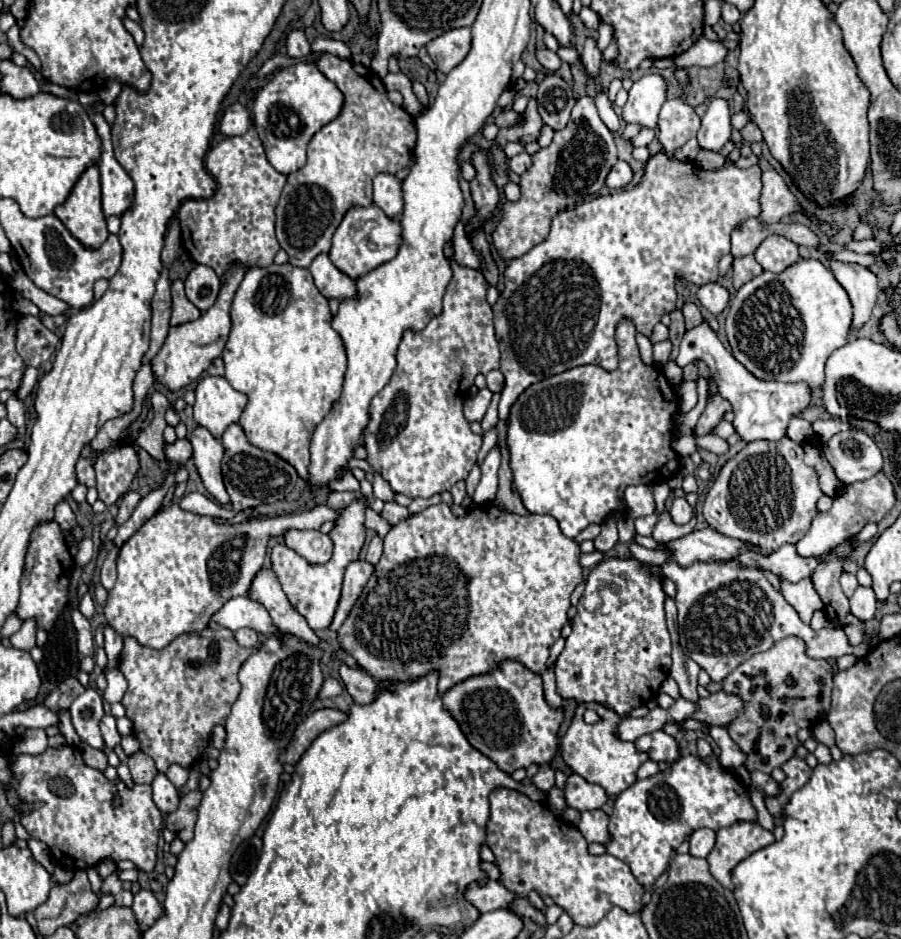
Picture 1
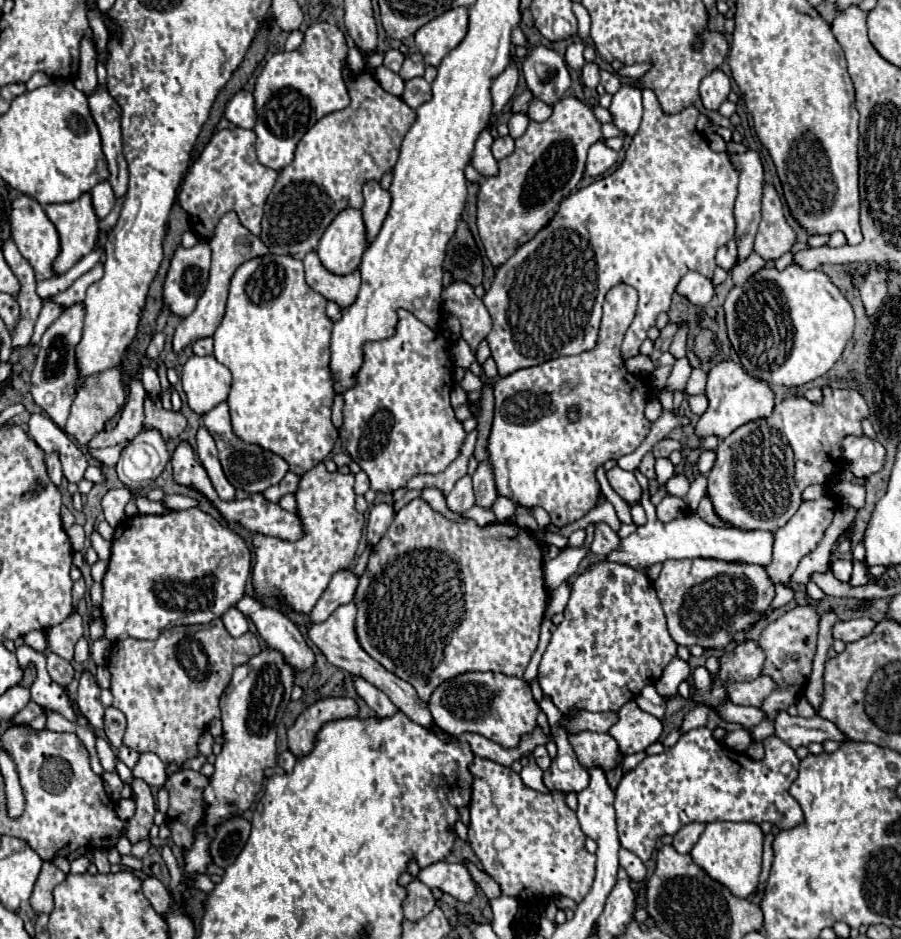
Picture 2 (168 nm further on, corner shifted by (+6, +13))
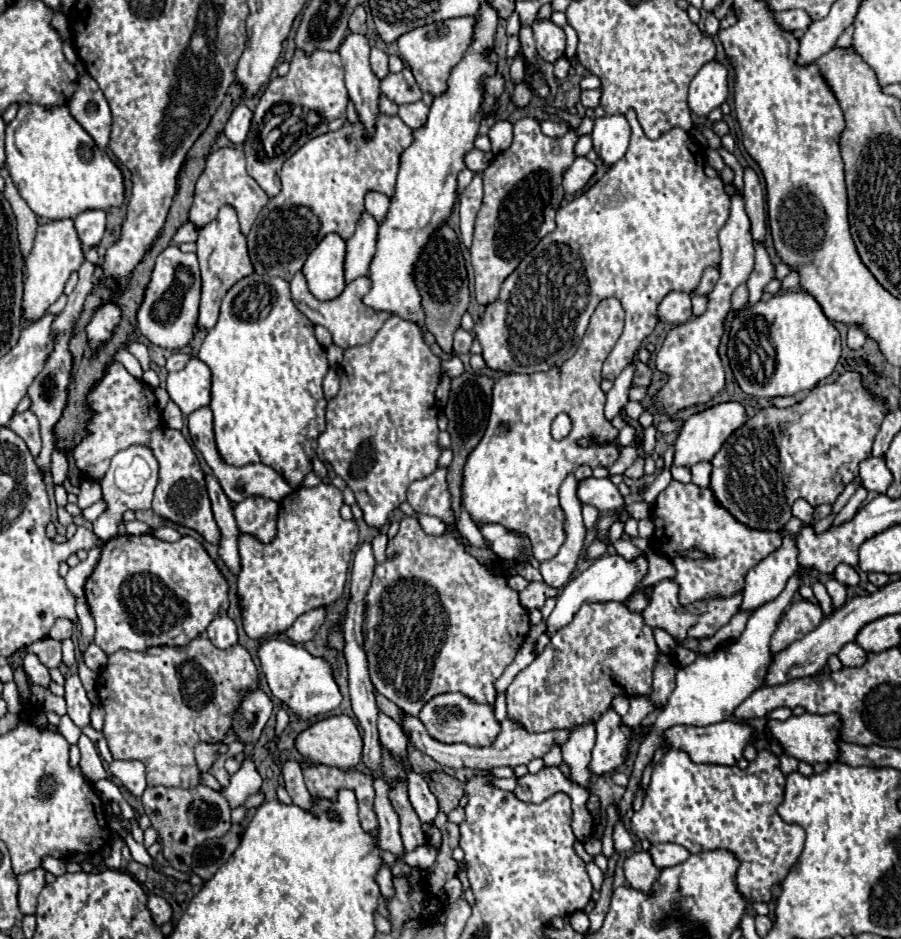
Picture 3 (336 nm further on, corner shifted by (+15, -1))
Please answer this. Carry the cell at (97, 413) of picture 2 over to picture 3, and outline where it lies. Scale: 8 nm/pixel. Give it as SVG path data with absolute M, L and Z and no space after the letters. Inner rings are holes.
M56 450L56 452L52 454L52 478L54 478L54 484L56 484L56 486L60 486L60 484L66 480L66 472L68 472L66 452Z

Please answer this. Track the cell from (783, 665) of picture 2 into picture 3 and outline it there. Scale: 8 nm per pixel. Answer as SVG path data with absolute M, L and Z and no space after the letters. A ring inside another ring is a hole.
M800 600L792 602L778 622L778 630L772 636L772 654L784 650L788 644L802 640L808 632L816 630L824 618L820 604Z

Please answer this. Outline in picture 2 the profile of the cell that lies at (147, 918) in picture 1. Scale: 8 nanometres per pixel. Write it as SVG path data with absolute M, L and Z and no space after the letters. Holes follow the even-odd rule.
M145 878L141 882L141 888L143 888L145 898L151 902L151 906L153 906L153 910L157 914L165 914L165 910L169 910L171 894L169 894L169 890L157 878Z

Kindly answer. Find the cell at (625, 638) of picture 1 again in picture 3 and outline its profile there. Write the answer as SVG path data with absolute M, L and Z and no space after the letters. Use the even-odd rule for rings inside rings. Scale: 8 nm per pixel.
M584 604L576 614L576 620L562 628L550 638L550 644L544 648L536 660L518 672L512 684L506 690L506 710L508 720L520 724L528 732L550 732L566 730L580 720L596 722L604 710L610 708L614 696L648 696L652 686L652 668L658 656L658 646L654 642L652 628L648 628L640 614L630 612L624 604Z

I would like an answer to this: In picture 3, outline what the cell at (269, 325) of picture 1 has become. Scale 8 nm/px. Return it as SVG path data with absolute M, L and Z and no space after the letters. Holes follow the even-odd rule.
M252 274L252 276L246 276L242 278L240 282L236 282L228 294L224 296L222 300L222 306L220 306L220 318L216 322L216 326L212 330L208 330L202 346L200 346L200 352L198 352L198 358L208 364L208 368L212 370L212 400L210 400L210 410L214 414L214 434L216 434L216 448L218 448L218 454L222 456L222 460L226 464L232 464L232 466L246 466L246 464L266 464L270 468L274 468L278 474L284 476L284 480L288 484L292 484L294 488L300 486L302 478L312 472L312 458L316 456L316 442L318 442L318 436L320 432L324 430L324 410L326 410L326 398L324 398L324 392L322 392L322 380L328 372L328 360L326 360L326 350L316 342L316 336L314 336L314 324L294 306L292 298L290 298L290 292L288 292L288 282L286 280L280 280L280 278L274 278L274 276L260 276L260 274Z

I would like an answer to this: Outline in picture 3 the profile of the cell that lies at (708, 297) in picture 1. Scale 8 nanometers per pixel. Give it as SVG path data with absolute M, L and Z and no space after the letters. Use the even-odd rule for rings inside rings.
M670 292L658 306L658 318L668 324L684 324L692 318L690 294L686 292Z

